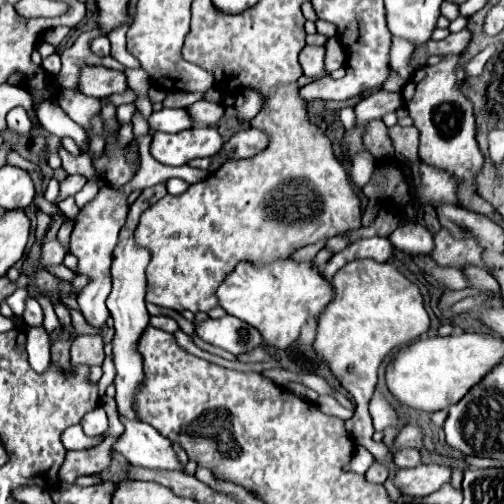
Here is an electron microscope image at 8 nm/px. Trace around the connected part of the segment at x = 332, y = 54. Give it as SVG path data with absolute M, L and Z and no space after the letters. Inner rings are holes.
M337 36L328 39L325 44L325 68L327 74L341 68L346 60L343 46Z

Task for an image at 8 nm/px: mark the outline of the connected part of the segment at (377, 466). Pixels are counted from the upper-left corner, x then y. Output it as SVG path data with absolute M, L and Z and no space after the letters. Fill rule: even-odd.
M378 460L366 472L366 480L374 482L374 484L384 484L386 478L388 478L388 468L384 468L384 464Z

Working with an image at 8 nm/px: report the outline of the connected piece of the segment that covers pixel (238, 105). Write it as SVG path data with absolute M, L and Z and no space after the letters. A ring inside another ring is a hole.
M242 90L238 94L236 102L234 102L238 122L252 120L260 112L260 104L262 104L262 96L258 92L254 92L254 90Z

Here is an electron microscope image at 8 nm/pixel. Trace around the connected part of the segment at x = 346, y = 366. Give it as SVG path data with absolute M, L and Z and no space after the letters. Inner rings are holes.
M354 260L346 264L330 284L334 288L334 298L318 318L312 348L316 356L328 364L342 388L352 394L356 410L368 412L382 358L396 346L424 334L430 326L430 318L424 310L420 290L392 264Z

